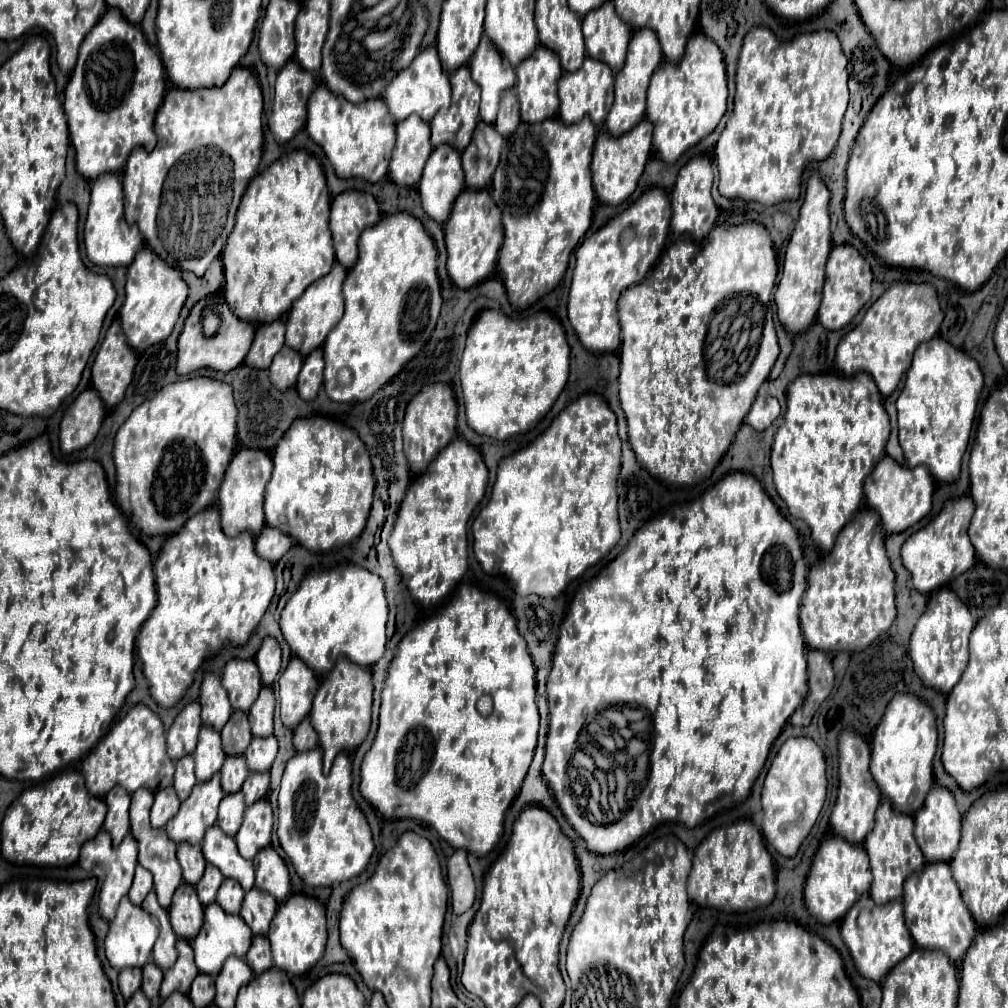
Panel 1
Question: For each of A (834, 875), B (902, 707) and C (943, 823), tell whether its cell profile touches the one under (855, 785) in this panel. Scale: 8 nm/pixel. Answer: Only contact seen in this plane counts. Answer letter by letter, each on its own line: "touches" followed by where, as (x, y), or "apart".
A: touches (845, 839)
B: touches (871, 773)
C: apart

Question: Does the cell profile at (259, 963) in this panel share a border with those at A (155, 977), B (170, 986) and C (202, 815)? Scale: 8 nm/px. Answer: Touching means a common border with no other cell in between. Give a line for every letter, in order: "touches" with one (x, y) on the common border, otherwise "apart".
A: apart
B: apart
C: apart

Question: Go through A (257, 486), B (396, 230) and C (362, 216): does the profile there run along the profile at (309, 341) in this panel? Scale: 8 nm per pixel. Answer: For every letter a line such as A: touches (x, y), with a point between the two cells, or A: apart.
A: apart
B: touches (343, 308)
C: touches (342, 265)

